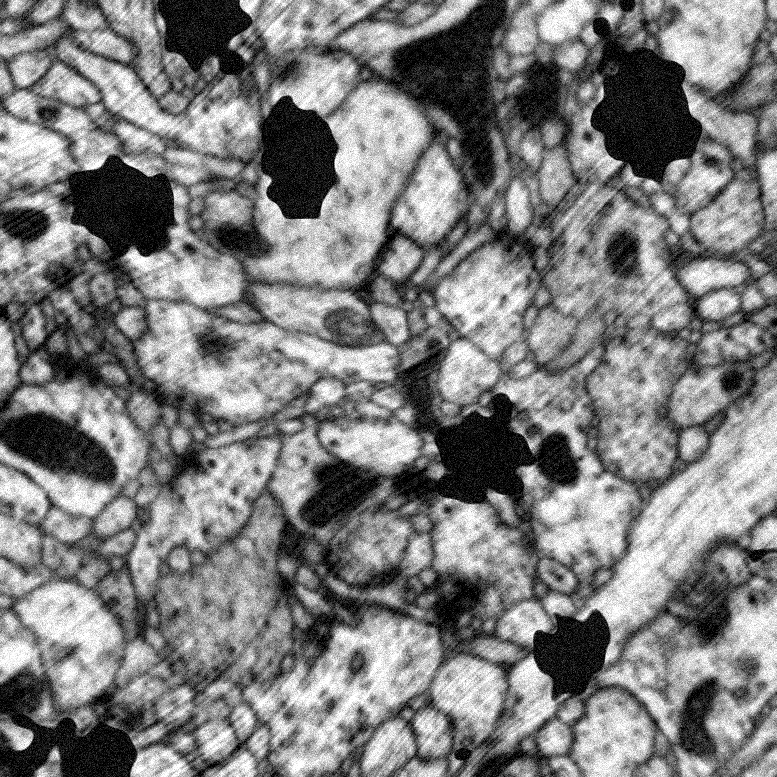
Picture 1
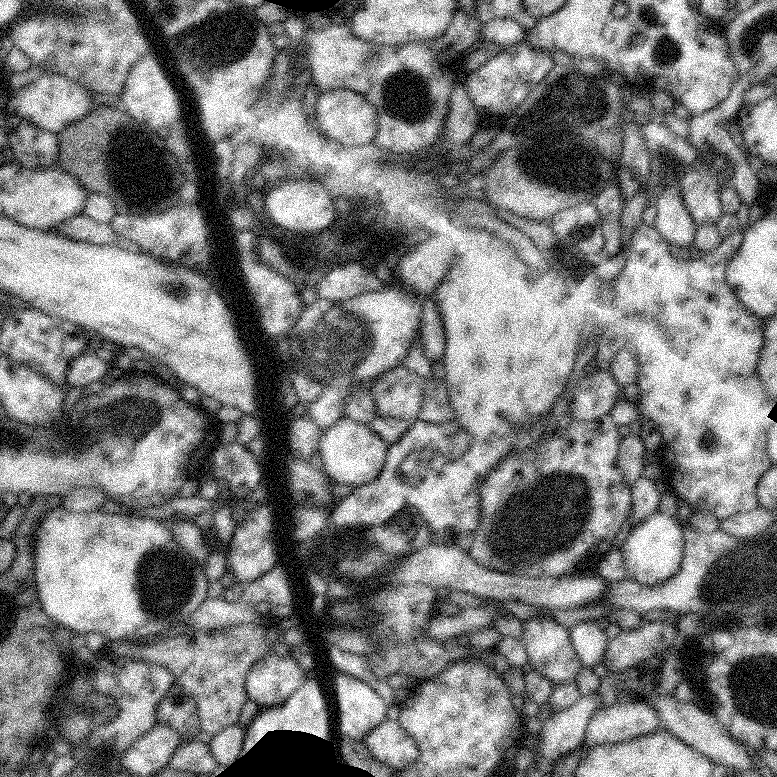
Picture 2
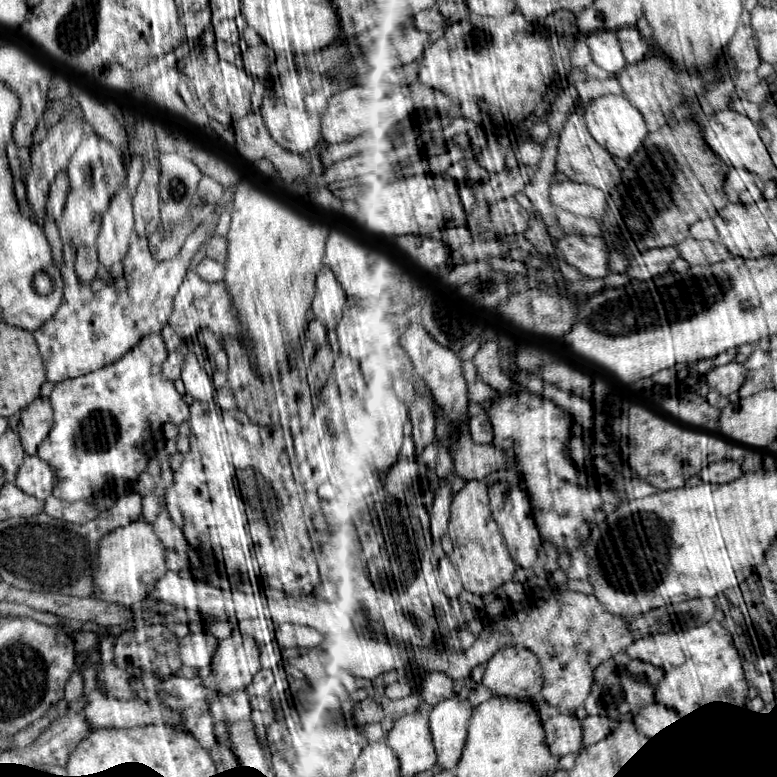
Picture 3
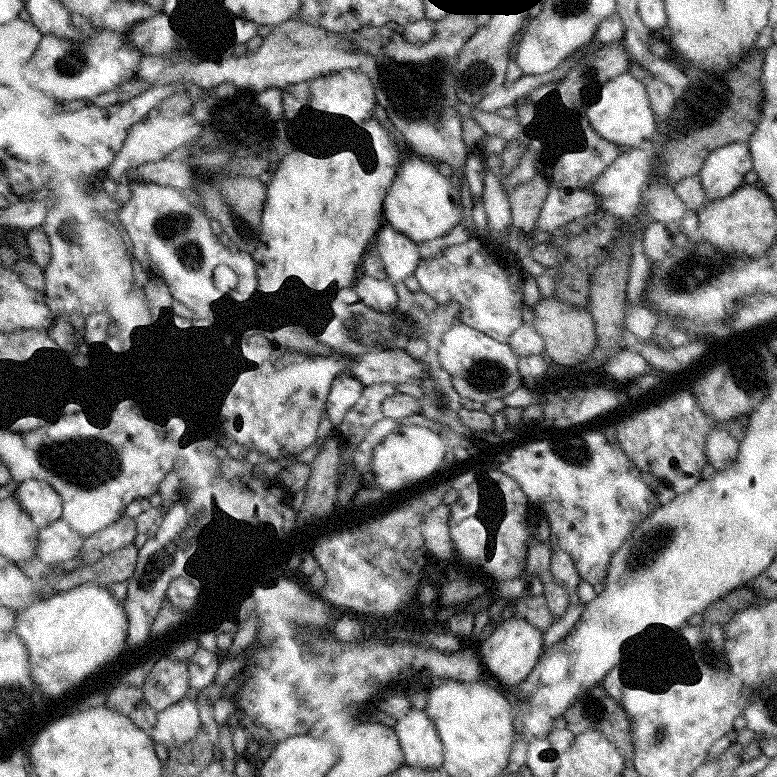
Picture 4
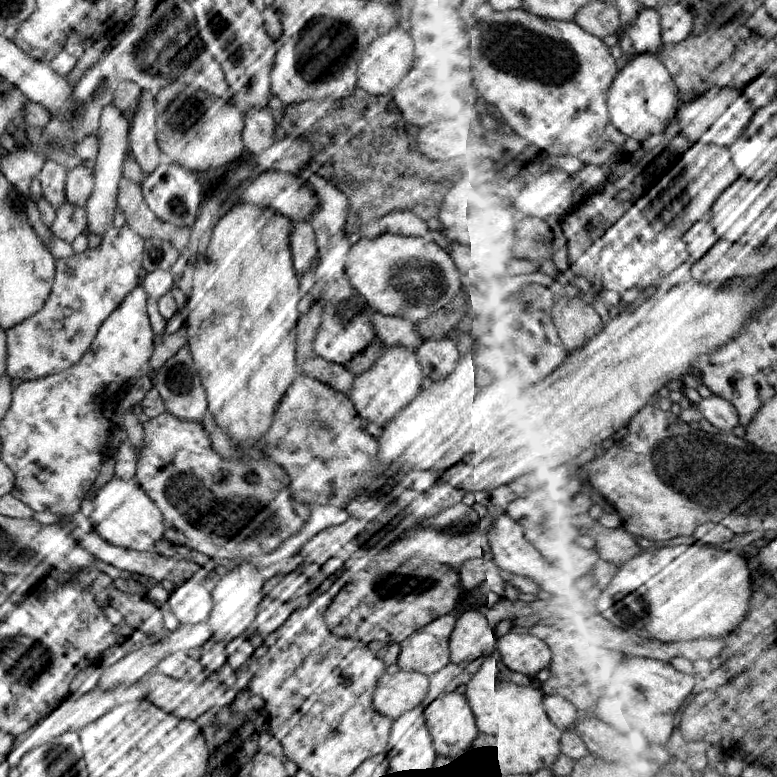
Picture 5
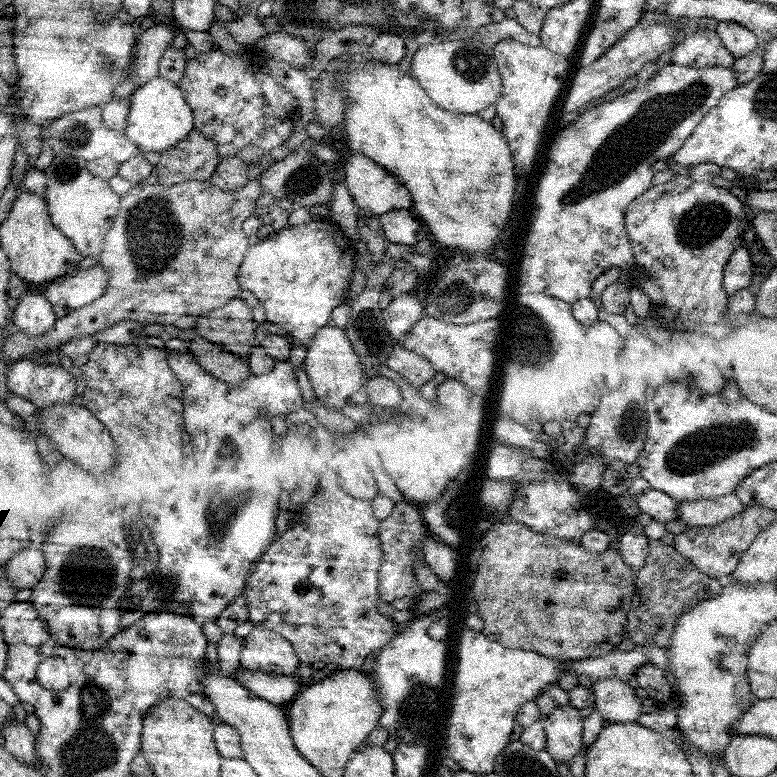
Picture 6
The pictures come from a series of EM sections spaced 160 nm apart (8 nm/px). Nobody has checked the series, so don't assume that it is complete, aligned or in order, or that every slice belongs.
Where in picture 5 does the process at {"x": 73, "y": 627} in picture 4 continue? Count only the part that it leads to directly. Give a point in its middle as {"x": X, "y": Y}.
{"x": 126, "y": 519}

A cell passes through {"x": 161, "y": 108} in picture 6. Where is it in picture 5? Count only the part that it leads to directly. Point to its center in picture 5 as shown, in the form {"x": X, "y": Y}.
{"x": 641, "y": 99}

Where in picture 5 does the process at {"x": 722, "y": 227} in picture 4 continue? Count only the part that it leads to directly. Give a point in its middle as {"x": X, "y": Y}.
{"x": 765, "y": 213}

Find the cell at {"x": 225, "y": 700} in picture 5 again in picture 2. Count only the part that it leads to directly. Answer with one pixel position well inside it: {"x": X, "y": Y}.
{"x": 627, "y": 720}

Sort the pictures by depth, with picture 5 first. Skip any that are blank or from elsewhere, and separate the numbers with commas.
5, 2, 3, 4, 1, 6

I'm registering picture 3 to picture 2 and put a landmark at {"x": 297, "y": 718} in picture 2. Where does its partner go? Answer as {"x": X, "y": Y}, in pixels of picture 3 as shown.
{"x": 511, "y": 740}

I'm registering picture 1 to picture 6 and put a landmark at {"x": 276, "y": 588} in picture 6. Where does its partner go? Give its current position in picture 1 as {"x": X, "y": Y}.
{"x": 521, "y": 562}

